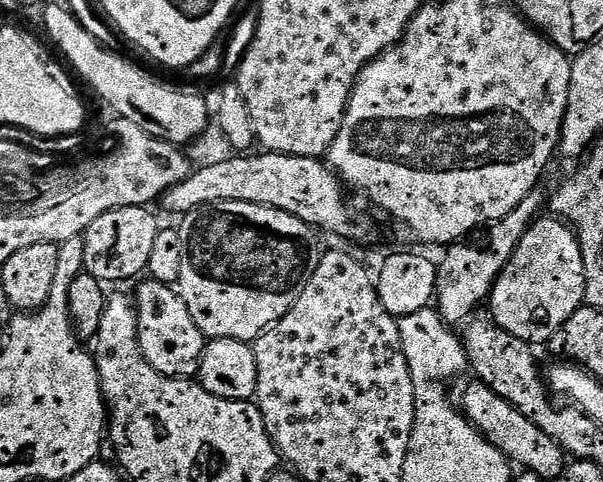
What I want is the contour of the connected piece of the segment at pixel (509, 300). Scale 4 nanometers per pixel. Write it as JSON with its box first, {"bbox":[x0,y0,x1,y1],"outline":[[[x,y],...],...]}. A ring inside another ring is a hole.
{"bbox":[488,216,586,344],"outline":[[[539,216],[524,232],[520,244],[516,244],[516,252],[512,252],[512,260],[504,268],[496,280],[488,299],[488,313],[491,319],[504,332],[512,332],[520,340],[531,344],[538,342],[553,343],[554,337],[564,323],[581,310],[586,302],[586,269],[584,256],[578,243],[574,227],[563,222],[557,216]]]}

